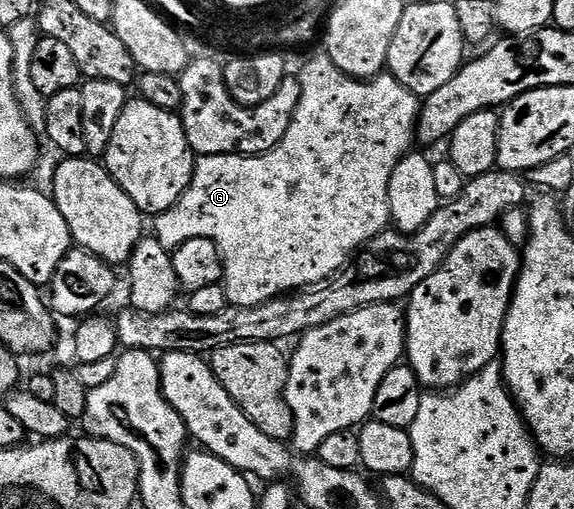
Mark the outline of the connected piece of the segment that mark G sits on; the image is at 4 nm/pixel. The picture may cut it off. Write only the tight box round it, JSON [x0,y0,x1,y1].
[153,52,420,306]

